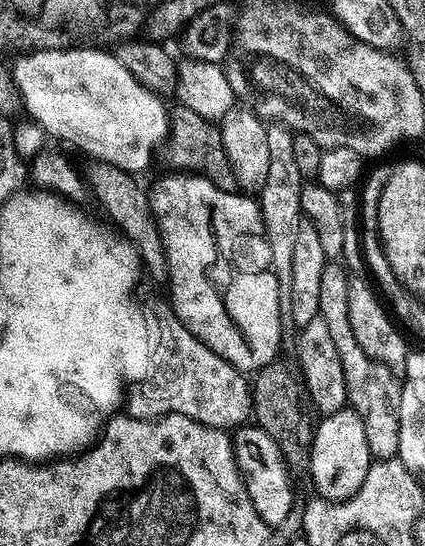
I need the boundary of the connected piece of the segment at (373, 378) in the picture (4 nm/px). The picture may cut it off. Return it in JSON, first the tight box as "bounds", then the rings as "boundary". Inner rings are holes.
{"bounds":[317,262,401,460],"boundary":[[[328,262],[325,270],[321,270],[321,286],[317,298],[319,316],[325,318],[325,327],[329,329],[337,355],[341,357],[341,367],[345,370],[347,403],[365,426],[365,439],[369,441],[371,455],[375,460],[394,460],[399,455],[401,442],[401,380],[385,366],[381,366],[381,362],[369,358],[369,354],[361,350],[357,337],[353,335],[353,326],[349,326],[349,273],[339,262]]]}

